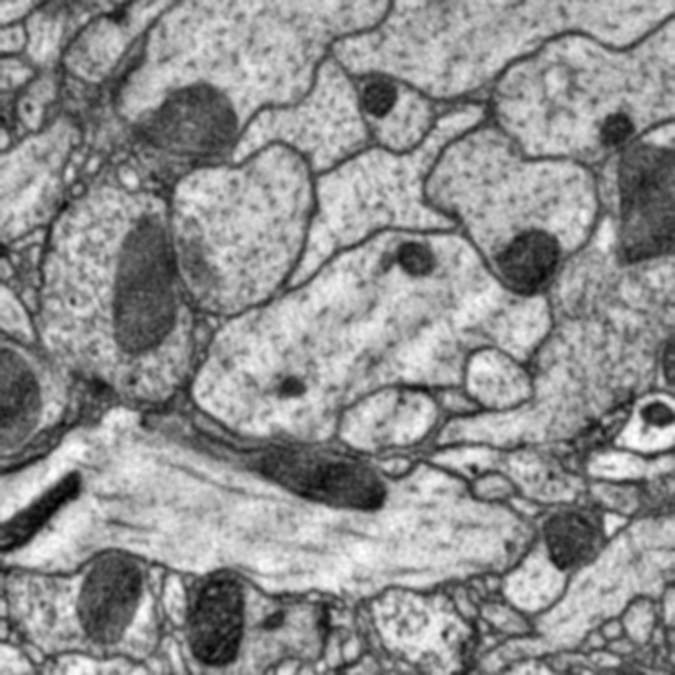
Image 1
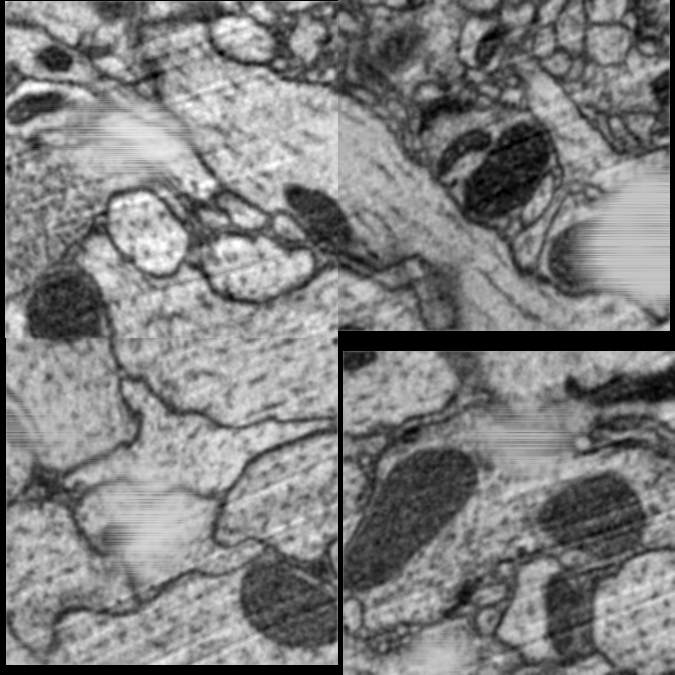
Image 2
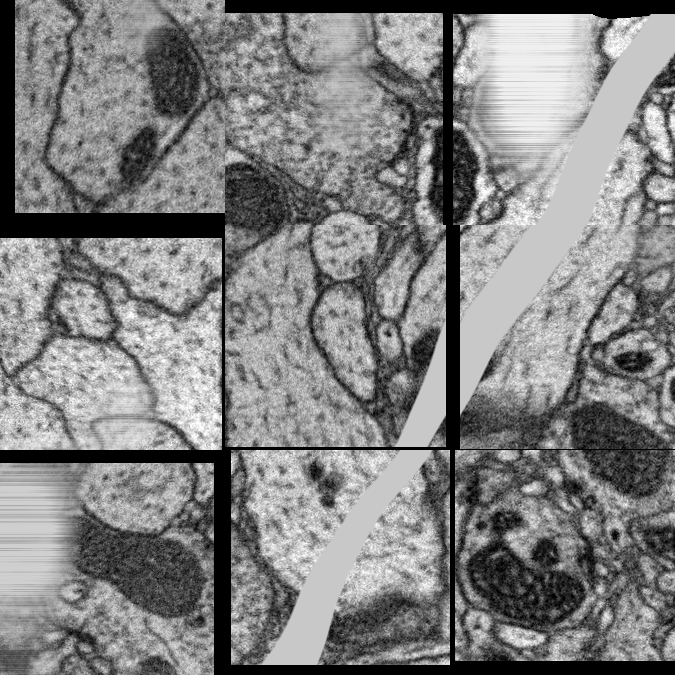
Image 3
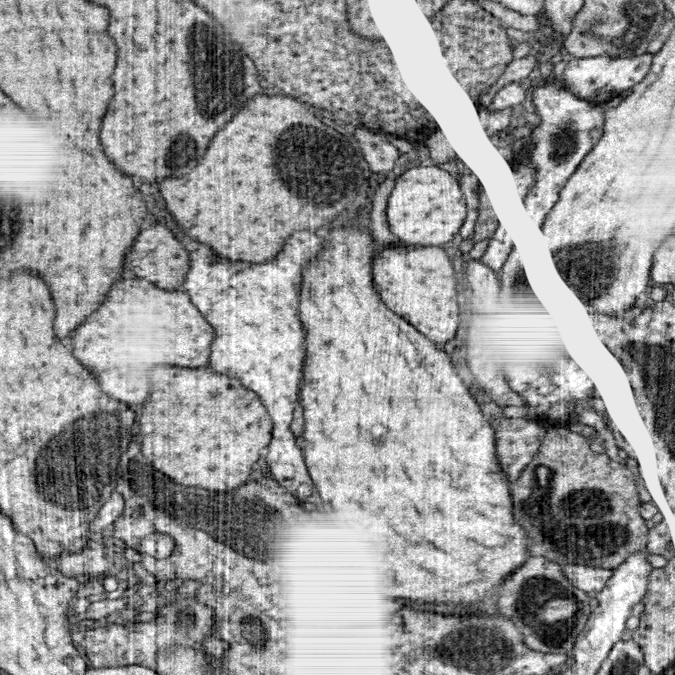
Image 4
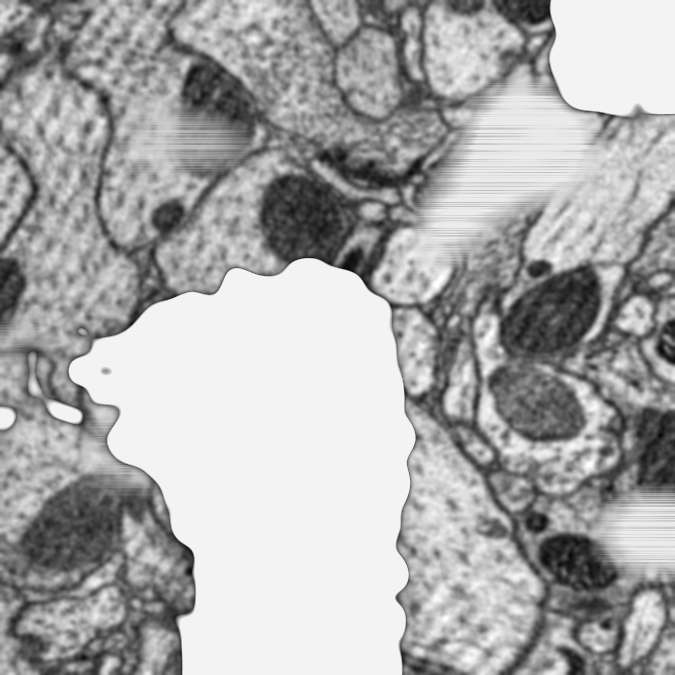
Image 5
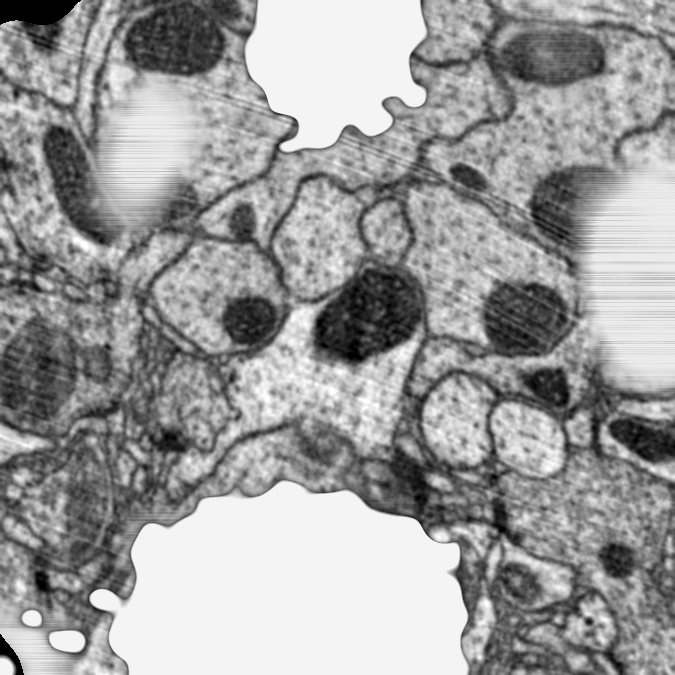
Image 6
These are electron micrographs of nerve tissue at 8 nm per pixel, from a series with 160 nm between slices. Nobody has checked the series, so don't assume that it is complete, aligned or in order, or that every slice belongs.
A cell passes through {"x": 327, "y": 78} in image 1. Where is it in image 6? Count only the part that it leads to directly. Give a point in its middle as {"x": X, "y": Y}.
{"x": 318, "y": 250}

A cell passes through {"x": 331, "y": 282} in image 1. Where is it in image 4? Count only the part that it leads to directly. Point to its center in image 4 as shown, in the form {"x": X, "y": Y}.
{"x": 401, "y": 466}

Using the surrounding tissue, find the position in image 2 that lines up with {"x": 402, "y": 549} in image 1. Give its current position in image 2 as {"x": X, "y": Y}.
{"x": 326, "y": 151}

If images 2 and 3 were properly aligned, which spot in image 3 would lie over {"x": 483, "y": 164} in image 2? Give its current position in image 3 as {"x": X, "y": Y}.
{"x": 523, "y": 561}

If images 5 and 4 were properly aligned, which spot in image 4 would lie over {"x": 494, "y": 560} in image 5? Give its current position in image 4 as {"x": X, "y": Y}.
{"x": 504, "y": 514}

